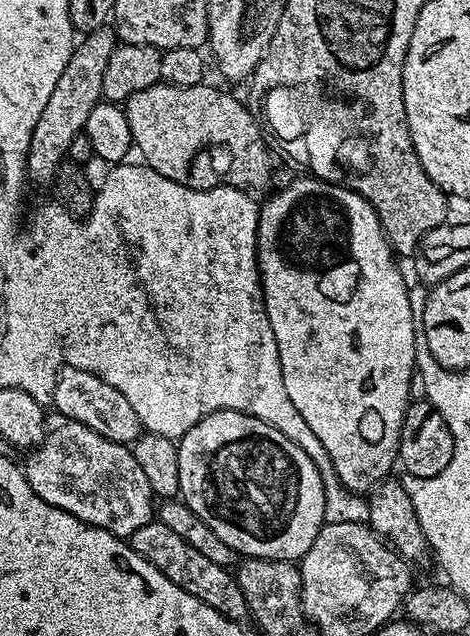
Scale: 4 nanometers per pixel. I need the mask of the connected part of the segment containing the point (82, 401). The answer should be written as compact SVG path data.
M62 368L57 375L55 390L53 391L52 407L58 412L62 412L67 418L75 418L75 422L83 422L91 430L103 434L116 444L132 446L142 434L142 426L139 422L139 414L135 414L135 409L115 386L107 386L103 378L95 378L87 370L78 368Z

